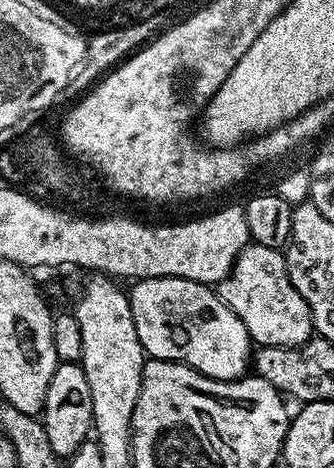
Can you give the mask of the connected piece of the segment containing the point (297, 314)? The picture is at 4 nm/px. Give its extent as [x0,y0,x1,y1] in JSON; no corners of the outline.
[216,242,314,348]

